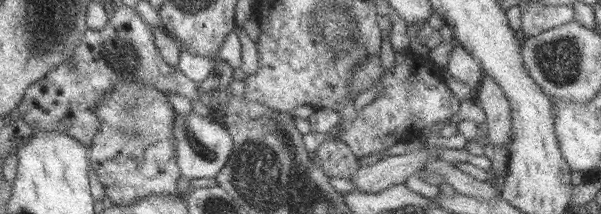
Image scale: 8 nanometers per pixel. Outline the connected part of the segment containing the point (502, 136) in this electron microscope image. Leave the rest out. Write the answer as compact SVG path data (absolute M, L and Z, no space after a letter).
M487 74L478 88L477 102L487 116L488 134L485 142L509 150L513 127L510 105L498 83Z

